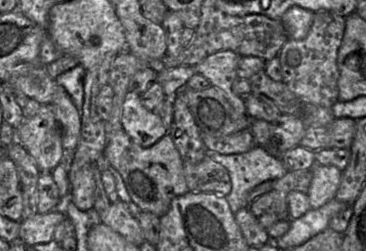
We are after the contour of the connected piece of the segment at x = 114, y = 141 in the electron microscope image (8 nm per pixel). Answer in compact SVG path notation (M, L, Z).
M120 129L108 135L104 157L120 174L129 196L142 211L161 217L168 211L174 198L189 192L184 175L184 161L168 133L154 145L143 148Z

